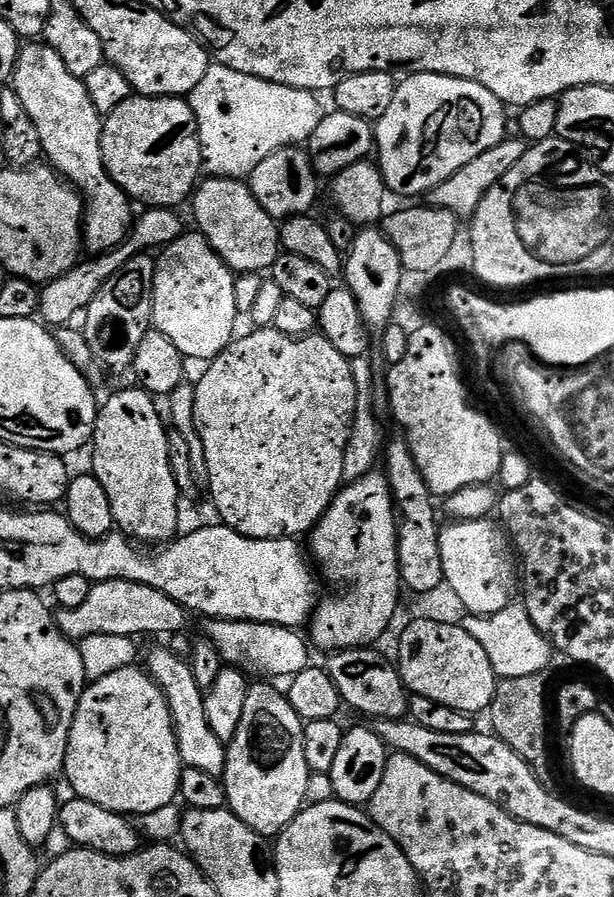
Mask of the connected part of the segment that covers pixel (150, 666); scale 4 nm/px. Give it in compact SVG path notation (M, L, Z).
M156 648L148 656L146 671L164 691L168 705L172 710L172 722L176 726L176 741L180 750L180 758L184 768L206 770L206 774L223 777L224 767L228 761L228 749L210 730L210 722L206 720L204 705L205 689L194 682L191 663L180 656L175 656L168 648Z

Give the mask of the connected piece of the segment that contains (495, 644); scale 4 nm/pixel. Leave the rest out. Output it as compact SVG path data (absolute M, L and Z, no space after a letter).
M513 602L506 610L498 610L498 614L493 616L472 616L469 621L466 624L468 632L474 638L478 638L478 642L482 642L482 650L486 650L486 658L490 658L490 666L494 666L500 680L526 678L526 674L549 671L548 663L551 662L552 656L554 657L554 646L547 636L536 629L534 622L530 622L530 614L519 603Z

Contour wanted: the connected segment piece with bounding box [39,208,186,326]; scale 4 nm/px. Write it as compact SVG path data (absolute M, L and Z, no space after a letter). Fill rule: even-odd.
M148 208L141 212L144 213L141 216L139 213L135 217L131 232L118 247L88 258L92 260L85 259L72 267L66 274L43 285L40 293L39 315L45 325L71 325L75 321L72 319L76 315L77 319L81 313L88 309L90 302L98 294L98 290L102 290L102 286L106 286L106 282L110 282L110 278L114 278L114 274L118 274L118 270L122 270L122 266L126 266L126 262L130 262L130 258L151 253L153 251L151 248L162 250L167 244L172 244L178 237L185 235L184 220L179 216L181 213L177 209Z

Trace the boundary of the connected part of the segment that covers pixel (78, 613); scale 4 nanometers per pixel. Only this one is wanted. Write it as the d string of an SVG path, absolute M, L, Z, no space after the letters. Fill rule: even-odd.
M101 580L93 583L90 598L82 606L60 608L55 613L56 625L69 640L82 641L88 635L116 634L140 638L143 632L180 632L190 619L189 613L174 598L138 582Z

